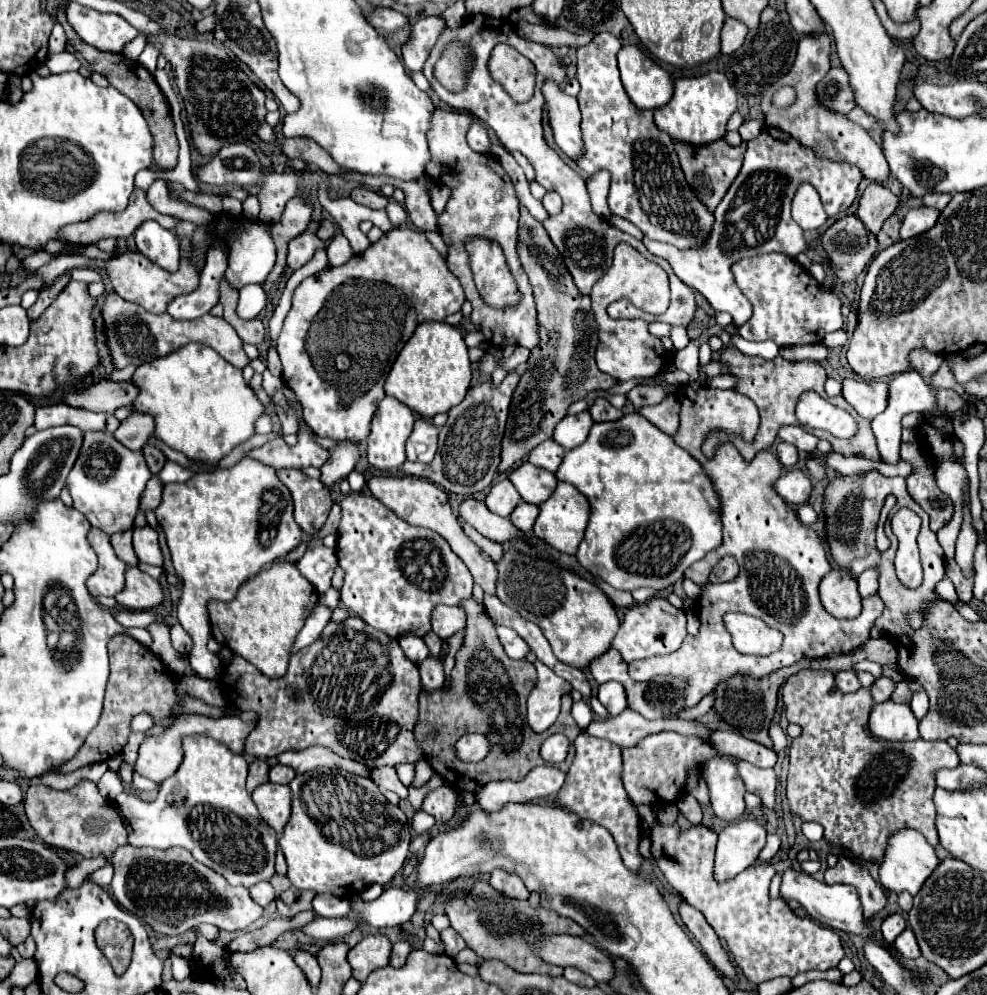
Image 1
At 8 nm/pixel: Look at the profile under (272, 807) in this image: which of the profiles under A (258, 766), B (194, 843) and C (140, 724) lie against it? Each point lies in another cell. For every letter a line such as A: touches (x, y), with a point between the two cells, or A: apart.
A: touches (258, 786)
B: touches (261, 816)
C: apart

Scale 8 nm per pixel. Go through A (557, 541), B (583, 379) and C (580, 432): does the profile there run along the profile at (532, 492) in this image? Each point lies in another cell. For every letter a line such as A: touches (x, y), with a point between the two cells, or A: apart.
A: touches (550, 494)
B: touches (512, 467)
C: apart

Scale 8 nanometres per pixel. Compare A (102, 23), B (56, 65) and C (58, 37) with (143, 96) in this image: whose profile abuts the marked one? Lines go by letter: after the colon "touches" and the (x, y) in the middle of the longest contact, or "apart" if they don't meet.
A: touches (82, 38)
B: touches (76, 53)
C: touches (64, 33)

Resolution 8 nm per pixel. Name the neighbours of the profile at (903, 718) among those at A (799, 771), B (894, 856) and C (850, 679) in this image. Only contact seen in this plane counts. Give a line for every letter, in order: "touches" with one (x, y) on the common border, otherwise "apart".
A: touches (884, 738)
B: apart
C: apart

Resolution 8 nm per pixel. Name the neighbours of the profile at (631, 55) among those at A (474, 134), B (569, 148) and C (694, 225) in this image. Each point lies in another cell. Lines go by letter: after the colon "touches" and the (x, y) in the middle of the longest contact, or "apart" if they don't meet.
A: apart
B: apart
C: touches (623, 85)

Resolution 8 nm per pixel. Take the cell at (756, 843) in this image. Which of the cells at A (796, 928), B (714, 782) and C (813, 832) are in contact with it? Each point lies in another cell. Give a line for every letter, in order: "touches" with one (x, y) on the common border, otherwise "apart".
A: touches (714, 860)
B: touches (735, 820)
C: apart

